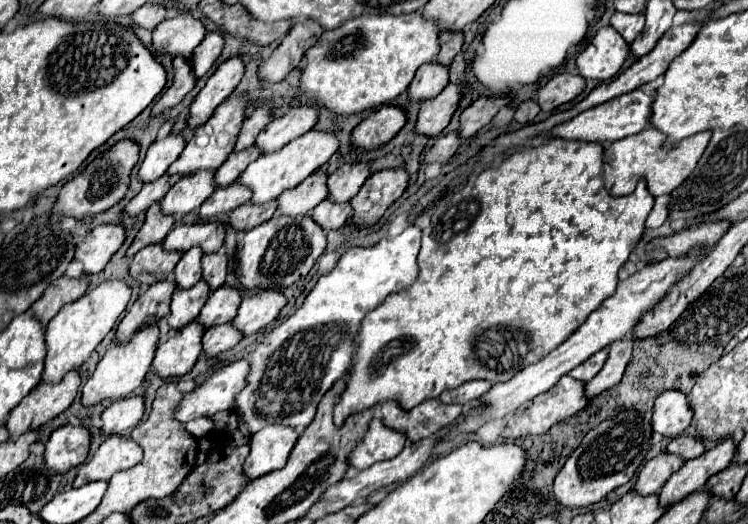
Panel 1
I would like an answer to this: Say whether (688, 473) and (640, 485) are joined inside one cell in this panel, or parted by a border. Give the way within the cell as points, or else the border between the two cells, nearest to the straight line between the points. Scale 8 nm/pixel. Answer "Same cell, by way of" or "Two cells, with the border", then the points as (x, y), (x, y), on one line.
Two cells, with the border (658, 495), (665, 482), (683, 466), (684, 461)

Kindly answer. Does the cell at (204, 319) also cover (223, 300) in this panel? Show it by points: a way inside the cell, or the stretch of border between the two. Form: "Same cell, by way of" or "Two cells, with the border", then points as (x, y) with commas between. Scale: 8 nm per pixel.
Same cell, by way of (214, 306)

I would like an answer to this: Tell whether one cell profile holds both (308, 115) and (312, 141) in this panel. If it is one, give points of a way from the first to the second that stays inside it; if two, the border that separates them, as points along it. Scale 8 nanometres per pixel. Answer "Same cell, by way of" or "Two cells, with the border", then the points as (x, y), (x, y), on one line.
Two cells, with the border (261, 154), (275, 153), (277, 150), (281, 150), (283, 146), (289, 144), (289, 142), (296, 140), (299, 136), (315, 128)

